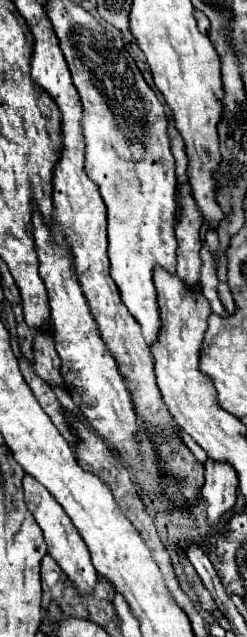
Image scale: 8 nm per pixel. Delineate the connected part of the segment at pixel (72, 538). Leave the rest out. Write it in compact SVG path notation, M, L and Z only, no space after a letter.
M29 475L23 477L23 491L25 491L25 503L43 531L49 555L57 561L61 571L71 579L71 583L75 585L75 589L79 593L91 595L95 591L99 575L95 573L95 567L91 565L87 545L79 537L79 531L75 529L75 525L71 525L71 519L67 517L67 513L63 513L63 509L59 509L59 505L55 505L55 501L51 501L51 493L47 493L47 489L43 489L43 485L35 483L35 479L31 479Z

